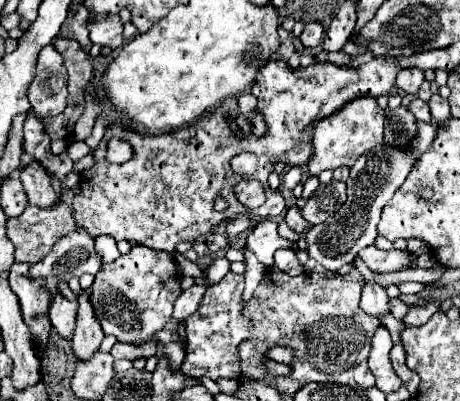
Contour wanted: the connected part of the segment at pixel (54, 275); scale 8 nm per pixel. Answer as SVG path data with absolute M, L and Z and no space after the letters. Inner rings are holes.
M73 230L63 236L51 250L49 256L31 264L29 276L43 278L49 298L59 296L59 284L69 282L85 272L97 274L101 260L93 250L93 238L81 230Z

